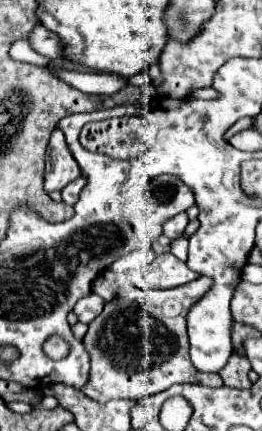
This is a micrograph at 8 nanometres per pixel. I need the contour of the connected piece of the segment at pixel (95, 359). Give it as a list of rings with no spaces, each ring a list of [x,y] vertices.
[[[199,277],[187,285],[173,287],[173,289],[151,289],[143,291],[139,287],[119,287],[113,301],[105,303],[105,309],[99,317],[89,323],[89,331],[83,337],[83,343],[91,355],[91,373],[89,383],[83,387],[83,393],[99,403],[107,403],[109,399],[145,399],[153,393],[165,391],[175,383],[201,383],[207,387],[221,387],[223,379],[217,373],[201,373],[193,367],[189,359],[189,345],[187,345],[187,329],[185,329],[185,315],[189,307],[209,289],[209,279]]]

